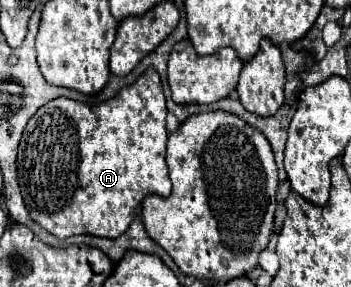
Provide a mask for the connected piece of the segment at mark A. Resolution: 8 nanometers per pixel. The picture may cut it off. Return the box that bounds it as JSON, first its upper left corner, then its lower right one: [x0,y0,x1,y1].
[17,69,171,239]

